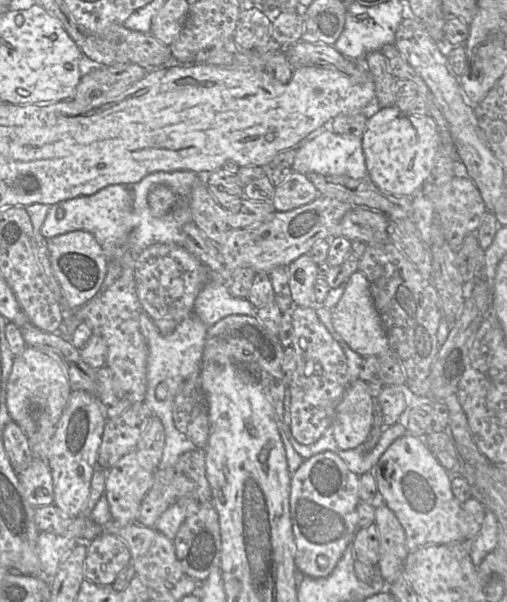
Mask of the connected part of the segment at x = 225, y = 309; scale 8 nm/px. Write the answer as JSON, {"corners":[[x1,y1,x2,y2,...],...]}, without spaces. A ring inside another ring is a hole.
{"corners":[[212,278,198,294,193,313,209,328,229,315,256,316,257,309,244,298,233,297,228,283]]}

